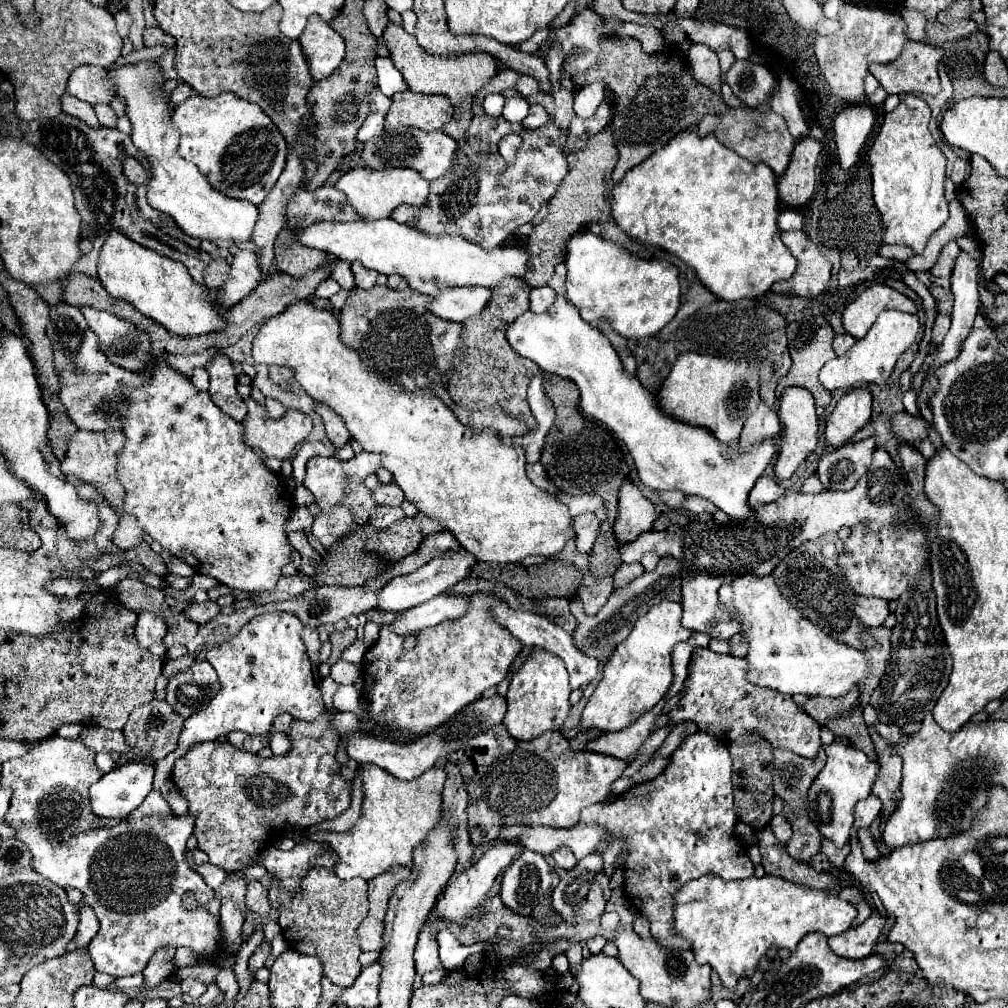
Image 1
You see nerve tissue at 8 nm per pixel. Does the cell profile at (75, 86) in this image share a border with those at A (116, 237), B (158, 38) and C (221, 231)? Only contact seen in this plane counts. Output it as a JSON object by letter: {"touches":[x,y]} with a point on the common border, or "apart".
{"A":"apart","B":"apart","C":{"touches":[111,82]}}

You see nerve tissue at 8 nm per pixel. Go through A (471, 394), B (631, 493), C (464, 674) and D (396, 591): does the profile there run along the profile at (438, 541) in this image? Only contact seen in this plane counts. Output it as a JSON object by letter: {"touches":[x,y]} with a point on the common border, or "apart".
{"A":"apart","B":"apart","C":"apart","D":{"touches":[420,567]}}

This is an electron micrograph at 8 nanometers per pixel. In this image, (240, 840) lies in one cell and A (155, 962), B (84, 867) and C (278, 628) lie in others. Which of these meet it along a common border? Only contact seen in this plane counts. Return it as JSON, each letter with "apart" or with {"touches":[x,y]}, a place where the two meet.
{"A":"apart","B":{"touches":[194,821]},"C":{"touches":[189,748]}}

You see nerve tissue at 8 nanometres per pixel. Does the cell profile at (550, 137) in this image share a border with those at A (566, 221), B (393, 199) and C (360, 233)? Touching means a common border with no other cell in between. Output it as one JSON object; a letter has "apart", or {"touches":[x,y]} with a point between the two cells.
{"A":{"touches":[563,176]},"B":{"touches":[410,203]},"C":{"touches":[445,235]}}

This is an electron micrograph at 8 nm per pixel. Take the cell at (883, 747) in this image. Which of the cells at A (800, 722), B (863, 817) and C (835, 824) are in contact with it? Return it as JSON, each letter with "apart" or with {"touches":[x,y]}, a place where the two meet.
{"A":"apart","B":{"touches":[879,799]},"C":{"touches":[877,775]}}

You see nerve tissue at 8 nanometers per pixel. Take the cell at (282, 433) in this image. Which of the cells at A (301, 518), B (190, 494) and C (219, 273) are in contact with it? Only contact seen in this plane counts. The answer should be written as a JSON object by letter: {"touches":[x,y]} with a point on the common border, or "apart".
{"A":"apart","B":{"touches":[243,436]},"C":"apart"}

